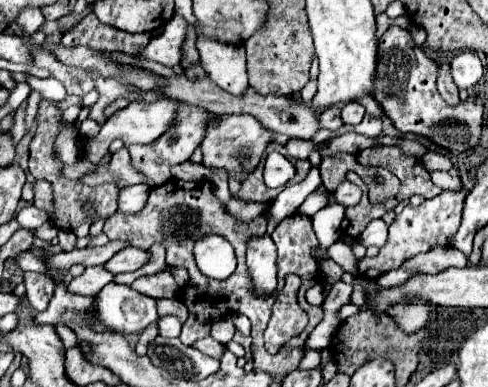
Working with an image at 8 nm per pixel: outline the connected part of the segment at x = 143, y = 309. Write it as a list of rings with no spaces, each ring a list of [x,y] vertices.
[[[110,282],[96,298],[94,322],[96,330],[120,330],[122,334],[138,334],[156,320],[156,300],[124,284]]]

